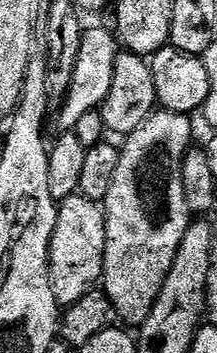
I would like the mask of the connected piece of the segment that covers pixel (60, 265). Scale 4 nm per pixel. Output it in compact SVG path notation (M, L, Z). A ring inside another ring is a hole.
M76 192L70 198L62 199L58 203L53 215L55 227L49 233L49 245L47 247L47 259L51 261L49 276L51 277L51 287L53 296L60 307L72 306L81 296L85 296L87 291L92 289L102 279L103 257L105 256L105 220L100 203L91 202L82 194Z

